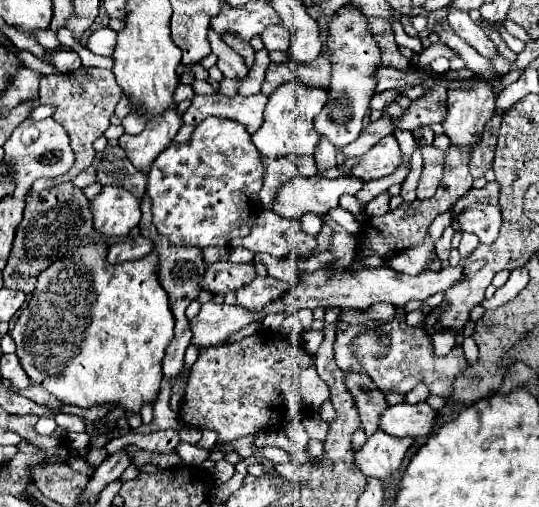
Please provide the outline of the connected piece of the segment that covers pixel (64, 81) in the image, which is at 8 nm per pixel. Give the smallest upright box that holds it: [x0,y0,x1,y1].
[32,68,120,192]

